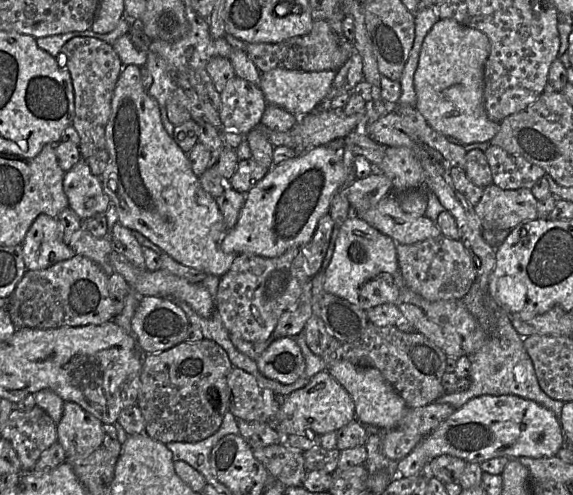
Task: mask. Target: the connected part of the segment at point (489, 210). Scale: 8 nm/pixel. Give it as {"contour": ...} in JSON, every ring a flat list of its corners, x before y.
{"contour":[[492,183,484,188,474,211,483,229,499,232,537,219,537,202,529,189,503,190]]}

